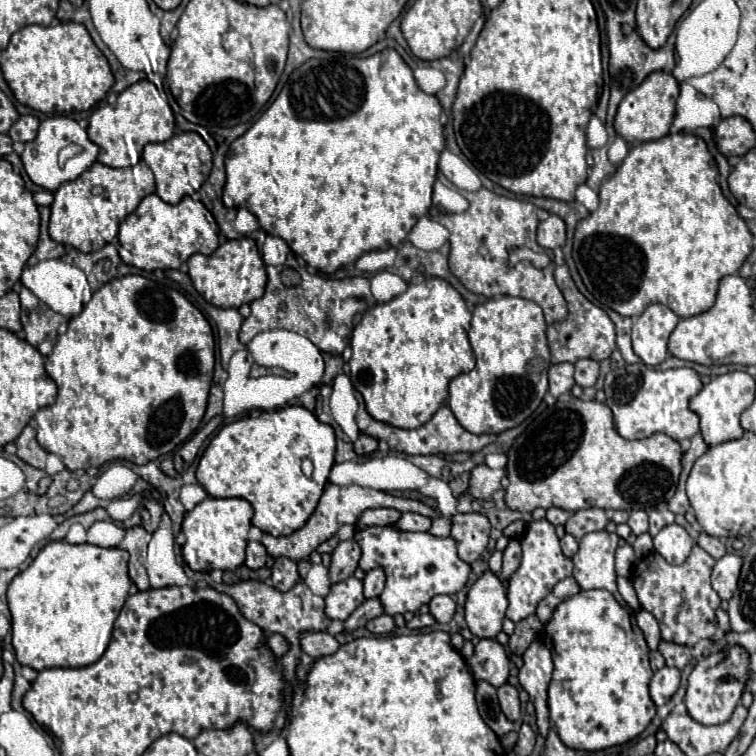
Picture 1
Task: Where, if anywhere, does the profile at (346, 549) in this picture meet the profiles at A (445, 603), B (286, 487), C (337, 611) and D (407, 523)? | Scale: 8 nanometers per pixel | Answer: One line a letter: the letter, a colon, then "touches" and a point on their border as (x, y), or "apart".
A: apart
B: apart
C: touches (342, 580)
D: apart

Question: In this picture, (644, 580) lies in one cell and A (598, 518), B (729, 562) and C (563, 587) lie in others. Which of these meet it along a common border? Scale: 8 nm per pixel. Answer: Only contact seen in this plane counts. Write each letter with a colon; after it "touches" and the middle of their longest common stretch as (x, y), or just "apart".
A: apart
B: touches (710, 582)
C: apart

